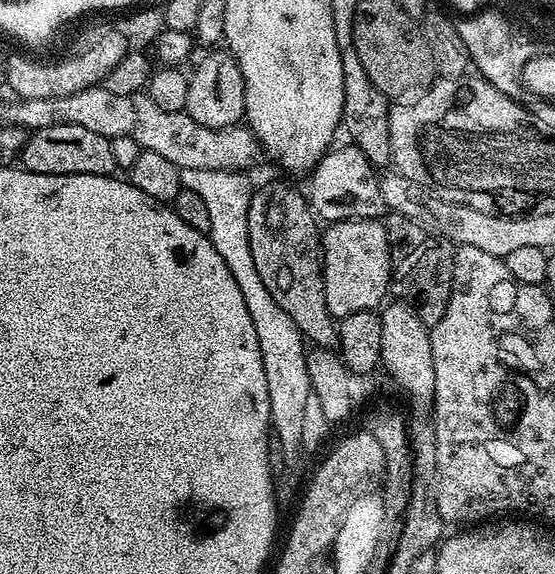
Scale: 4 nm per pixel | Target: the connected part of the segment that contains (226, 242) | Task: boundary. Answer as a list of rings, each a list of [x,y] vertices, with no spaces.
[[[181,169],[181,186],[192,189],[192,193],[198,194],[204,201],[208,209],[208,234],[212,245],[216,253],[224,257],[224,265],[228,265],[236,285],[240,285],[240,293],[244,293],[244,305],[248,305],[248,317],[252,317],[252,325],[256,325],[256,341],[260,341],[260,357],[264,361],[264,377],[268,381],[271,428],[279,434],[285,451],[293,454],[301,448],[304,406],[311,392],[308,343],[303,339],[302,331],[296,329],[296,321],[292,321],[292,317],[276,305],[252,261],[252,245],[248,239],[248,205],[252,194],[250,179],[238,169]]]

